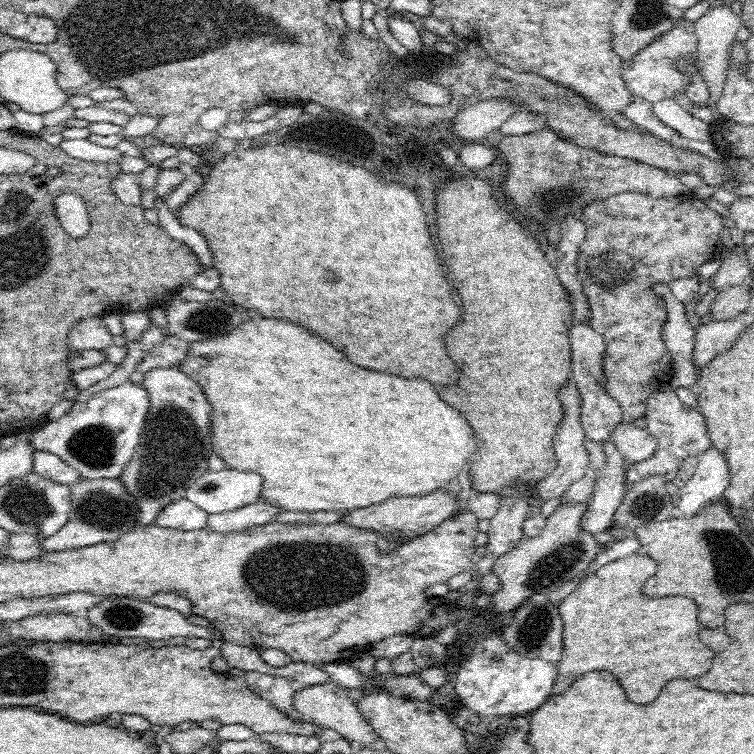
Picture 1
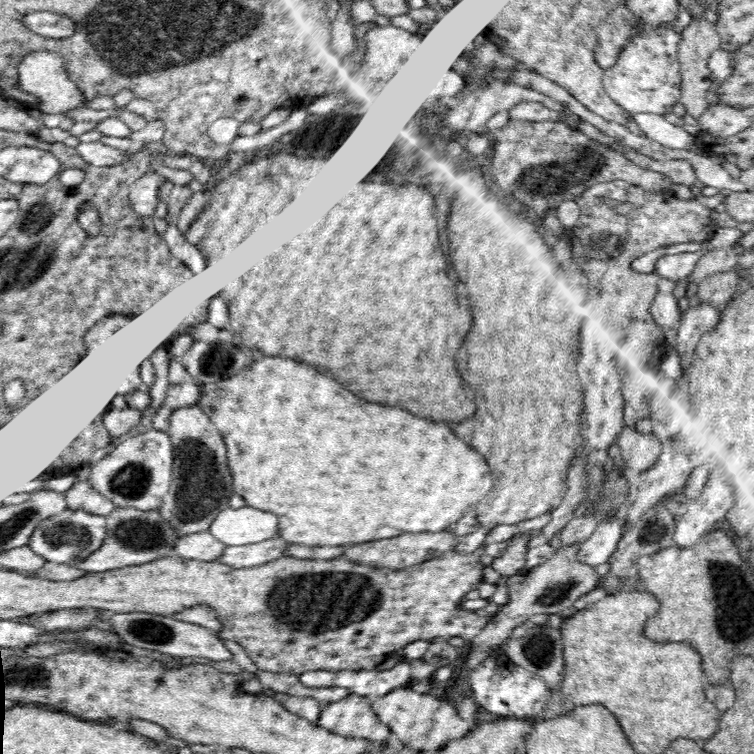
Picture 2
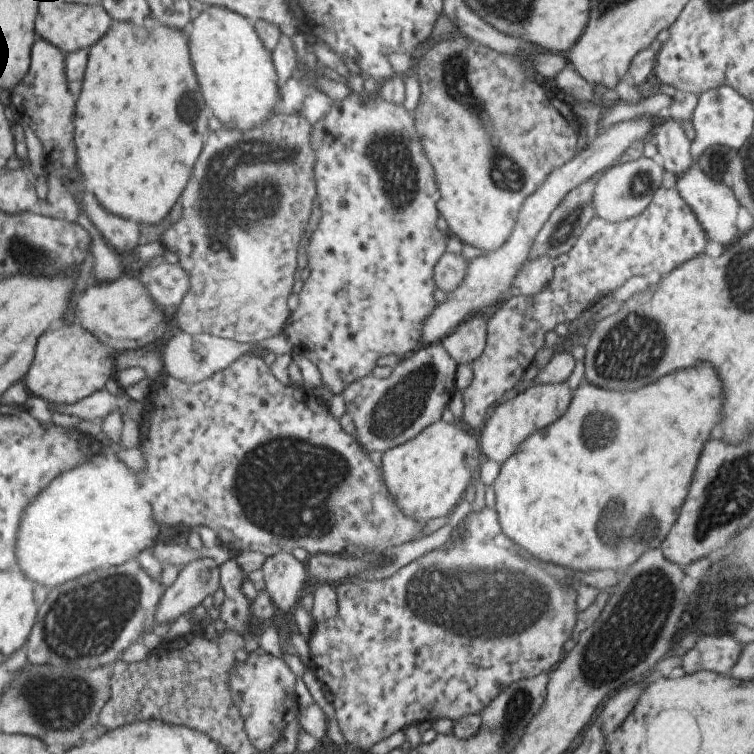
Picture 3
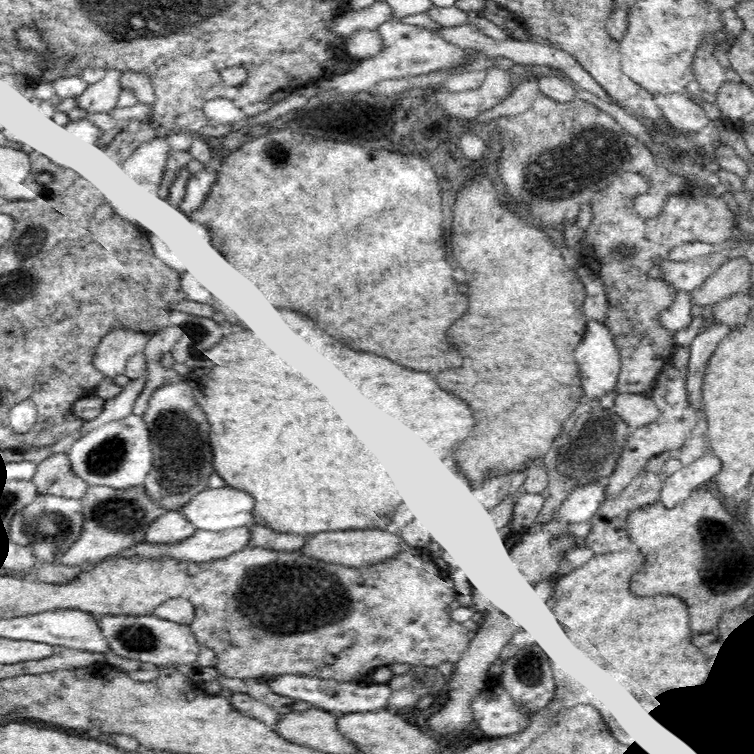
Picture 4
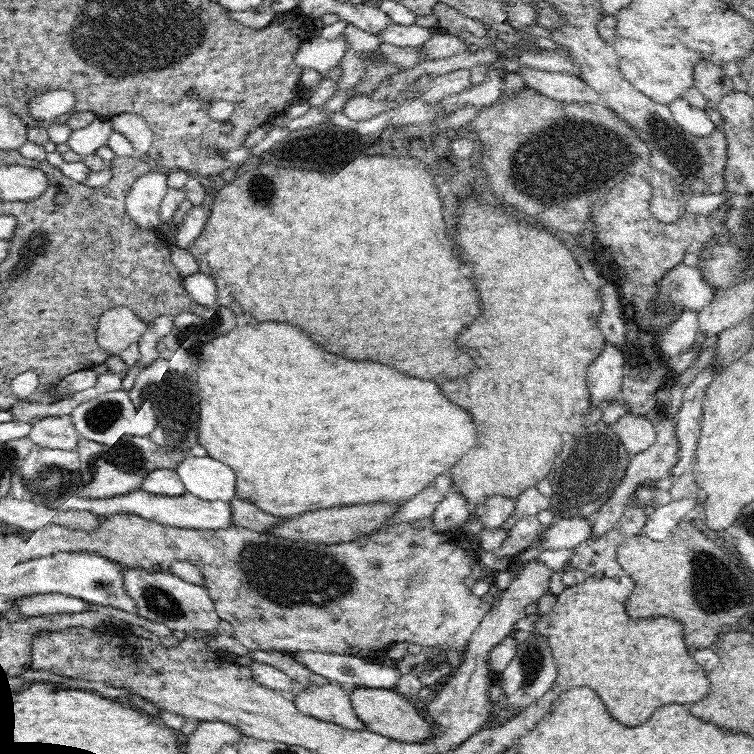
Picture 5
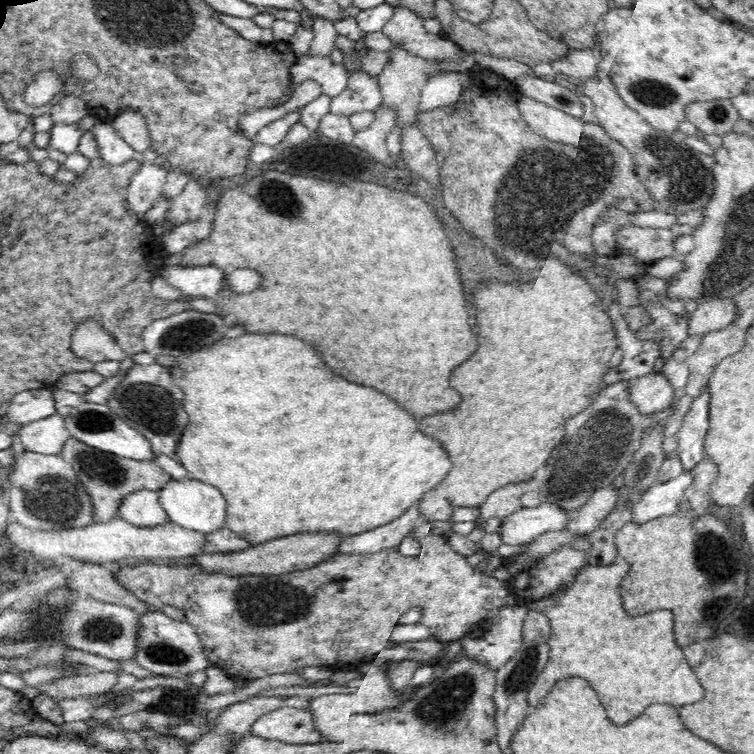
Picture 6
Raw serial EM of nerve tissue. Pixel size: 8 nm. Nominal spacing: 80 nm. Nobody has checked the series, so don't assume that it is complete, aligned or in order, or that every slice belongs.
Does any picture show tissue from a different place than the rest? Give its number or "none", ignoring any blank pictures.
3

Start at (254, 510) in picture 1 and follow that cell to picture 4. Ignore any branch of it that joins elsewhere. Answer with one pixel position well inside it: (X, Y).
(203, 546)

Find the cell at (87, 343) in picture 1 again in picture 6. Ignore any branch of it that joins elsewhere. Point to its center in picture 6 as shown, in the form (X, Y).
(92, 344)

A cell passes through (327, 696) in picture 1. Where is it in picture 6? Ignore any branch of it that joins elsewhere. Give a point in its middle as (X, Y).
(294, 727)

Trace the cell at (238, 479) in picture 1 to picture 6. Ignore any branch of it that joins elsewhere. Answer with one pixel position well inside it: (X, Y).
(196, 505)

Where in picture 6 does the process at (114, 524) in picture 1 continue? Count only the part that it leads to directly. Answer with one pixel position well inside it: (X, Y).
(106, 476)

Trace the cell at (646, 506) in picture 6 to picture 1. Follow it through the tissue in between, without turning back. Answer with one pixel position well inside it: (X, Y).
(712, 479)

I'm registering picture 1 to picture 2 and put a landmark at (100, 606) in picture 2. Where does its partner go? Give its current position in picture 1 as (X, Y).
(79, 592)

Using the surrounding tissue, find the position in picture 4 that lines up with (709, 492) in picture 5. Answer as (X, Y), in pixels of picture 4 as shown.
(719, 458)

